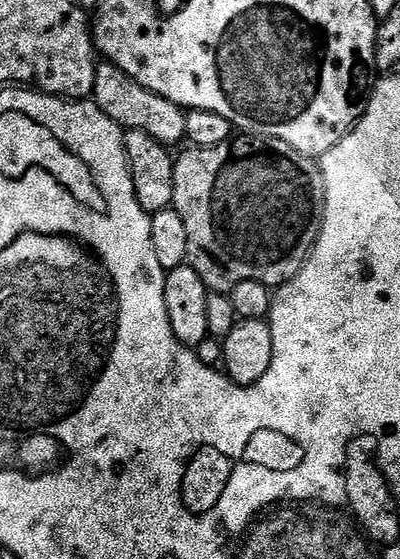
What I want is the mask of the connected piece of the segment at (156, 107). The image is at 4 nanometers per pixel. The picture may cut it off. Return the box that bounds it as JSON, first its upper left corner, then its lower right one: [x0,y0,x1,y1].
[92,62,186,140]

